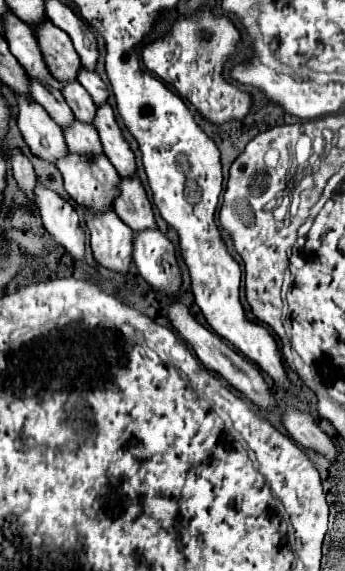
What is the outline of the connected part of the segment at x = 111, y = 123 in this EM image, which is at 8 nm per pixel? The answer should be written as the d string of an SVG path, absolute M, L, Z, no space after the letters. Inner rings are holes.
M101 104L97 106L95 118L93 118L93 126L99 132L101 144L103 144L103 152L107 154L107 158L111 160L111 164L115 166L115 170L119 174L135 174L135 156L129 148L129 144L125 142L117 122L115 122L115 114L113 108L109 104Z

